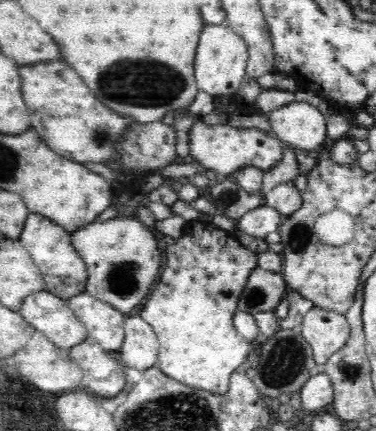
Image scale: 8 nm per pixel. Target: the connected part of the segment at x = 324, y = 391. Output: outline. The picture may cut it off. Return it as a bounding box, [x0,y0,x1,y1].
[299,372,334,413]

